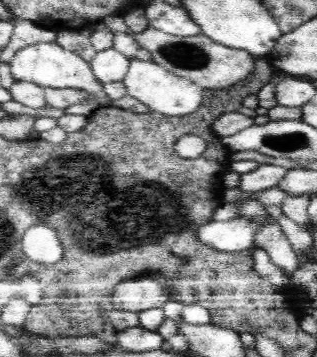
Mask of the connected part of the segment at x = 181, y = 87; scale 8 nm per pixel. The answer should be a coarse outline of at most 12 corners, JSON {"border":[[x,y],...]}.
{"border":[[133,58],[128,94],[169,116],[201,106],[204,88]]}

